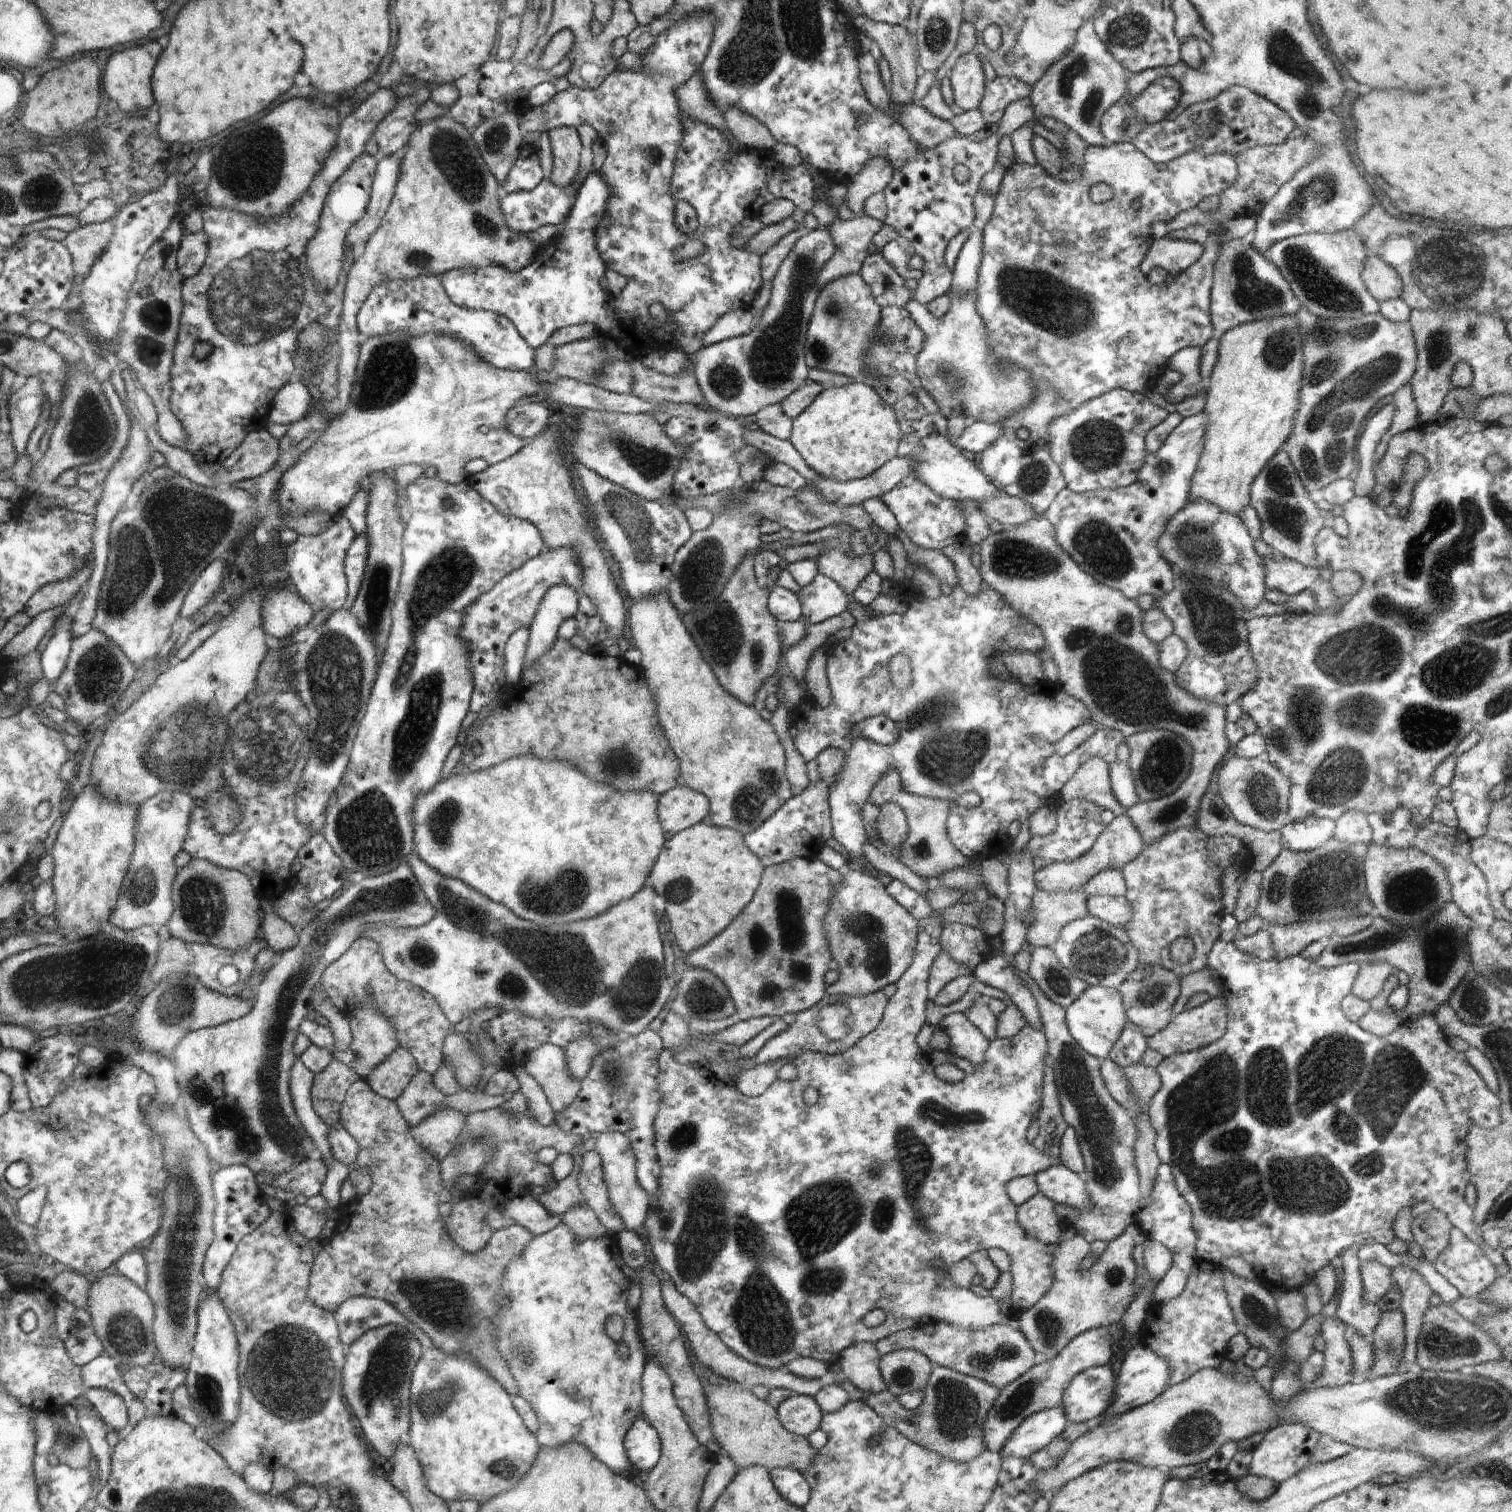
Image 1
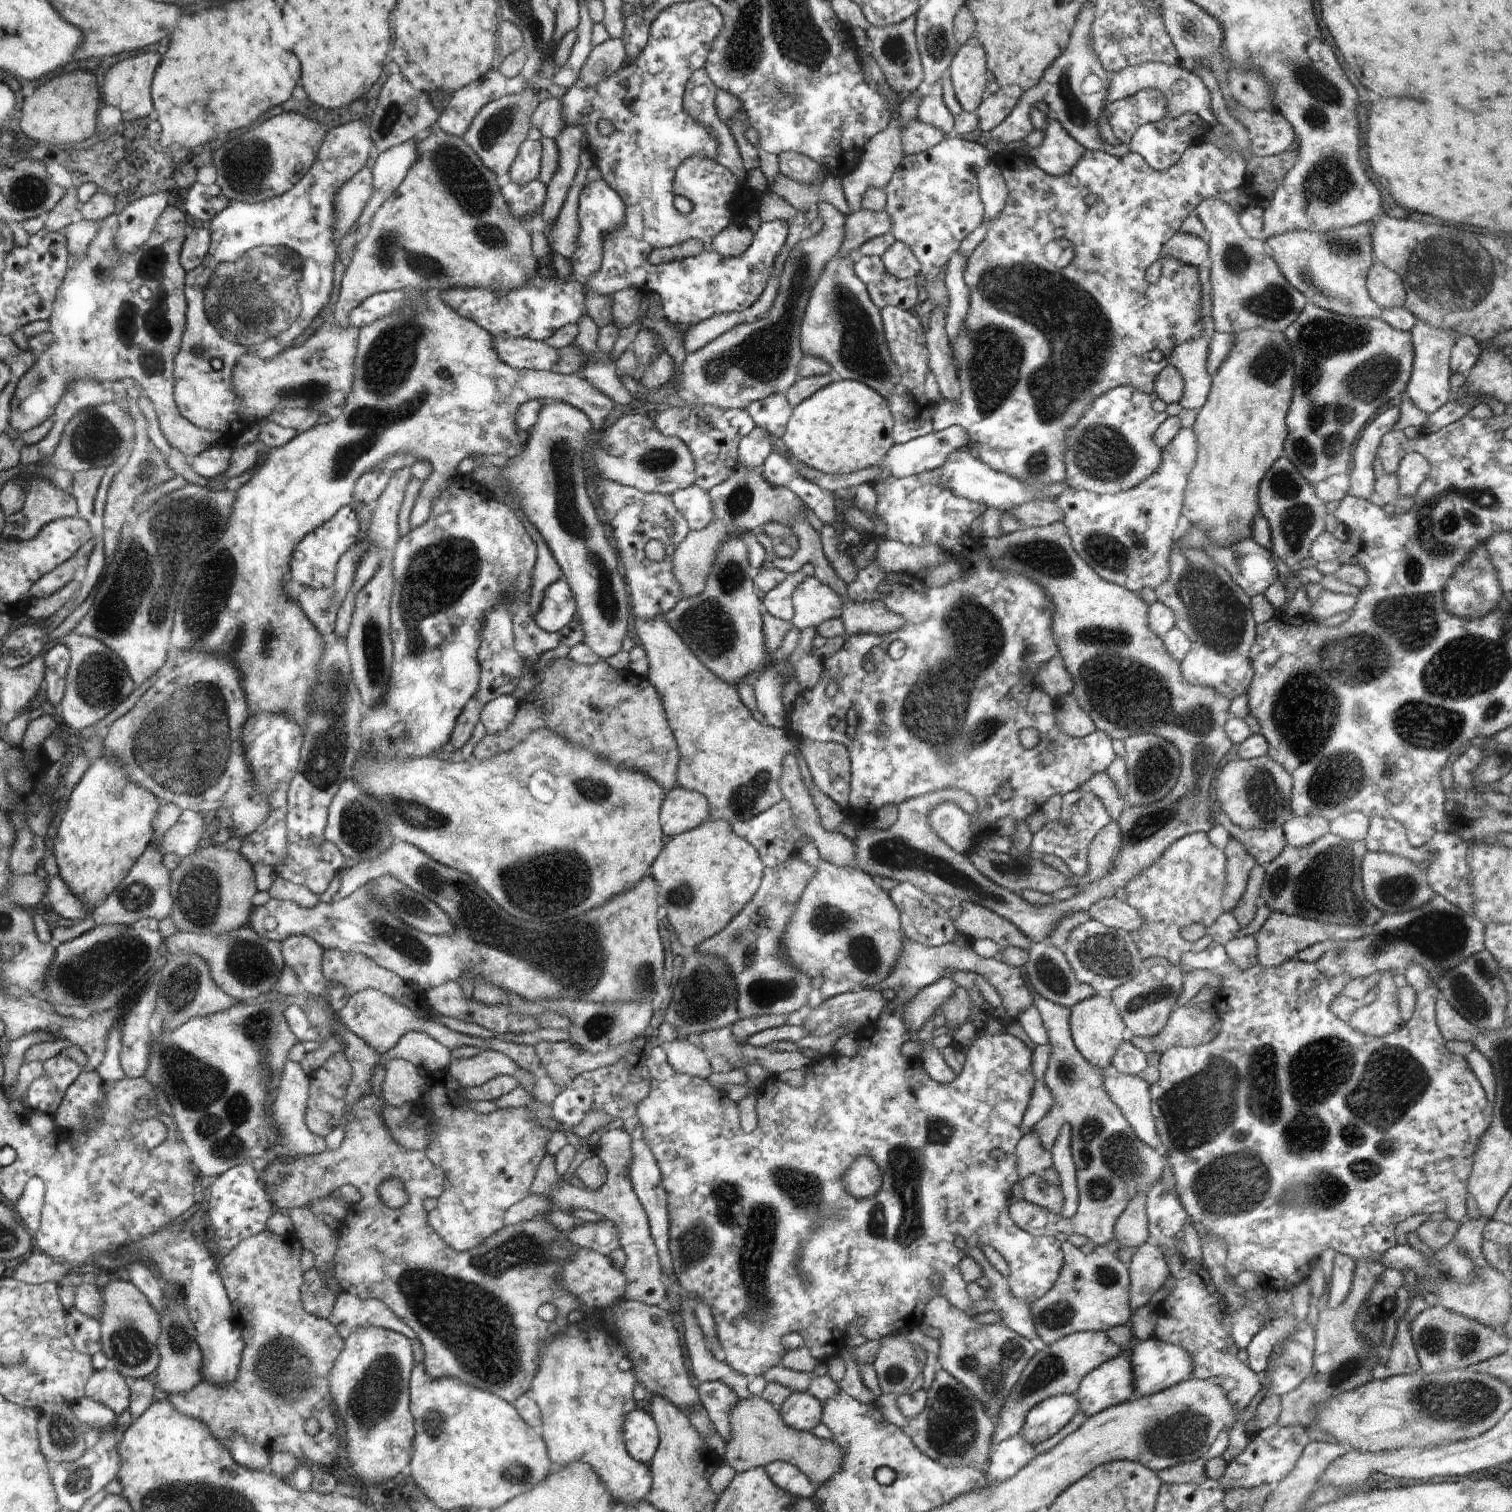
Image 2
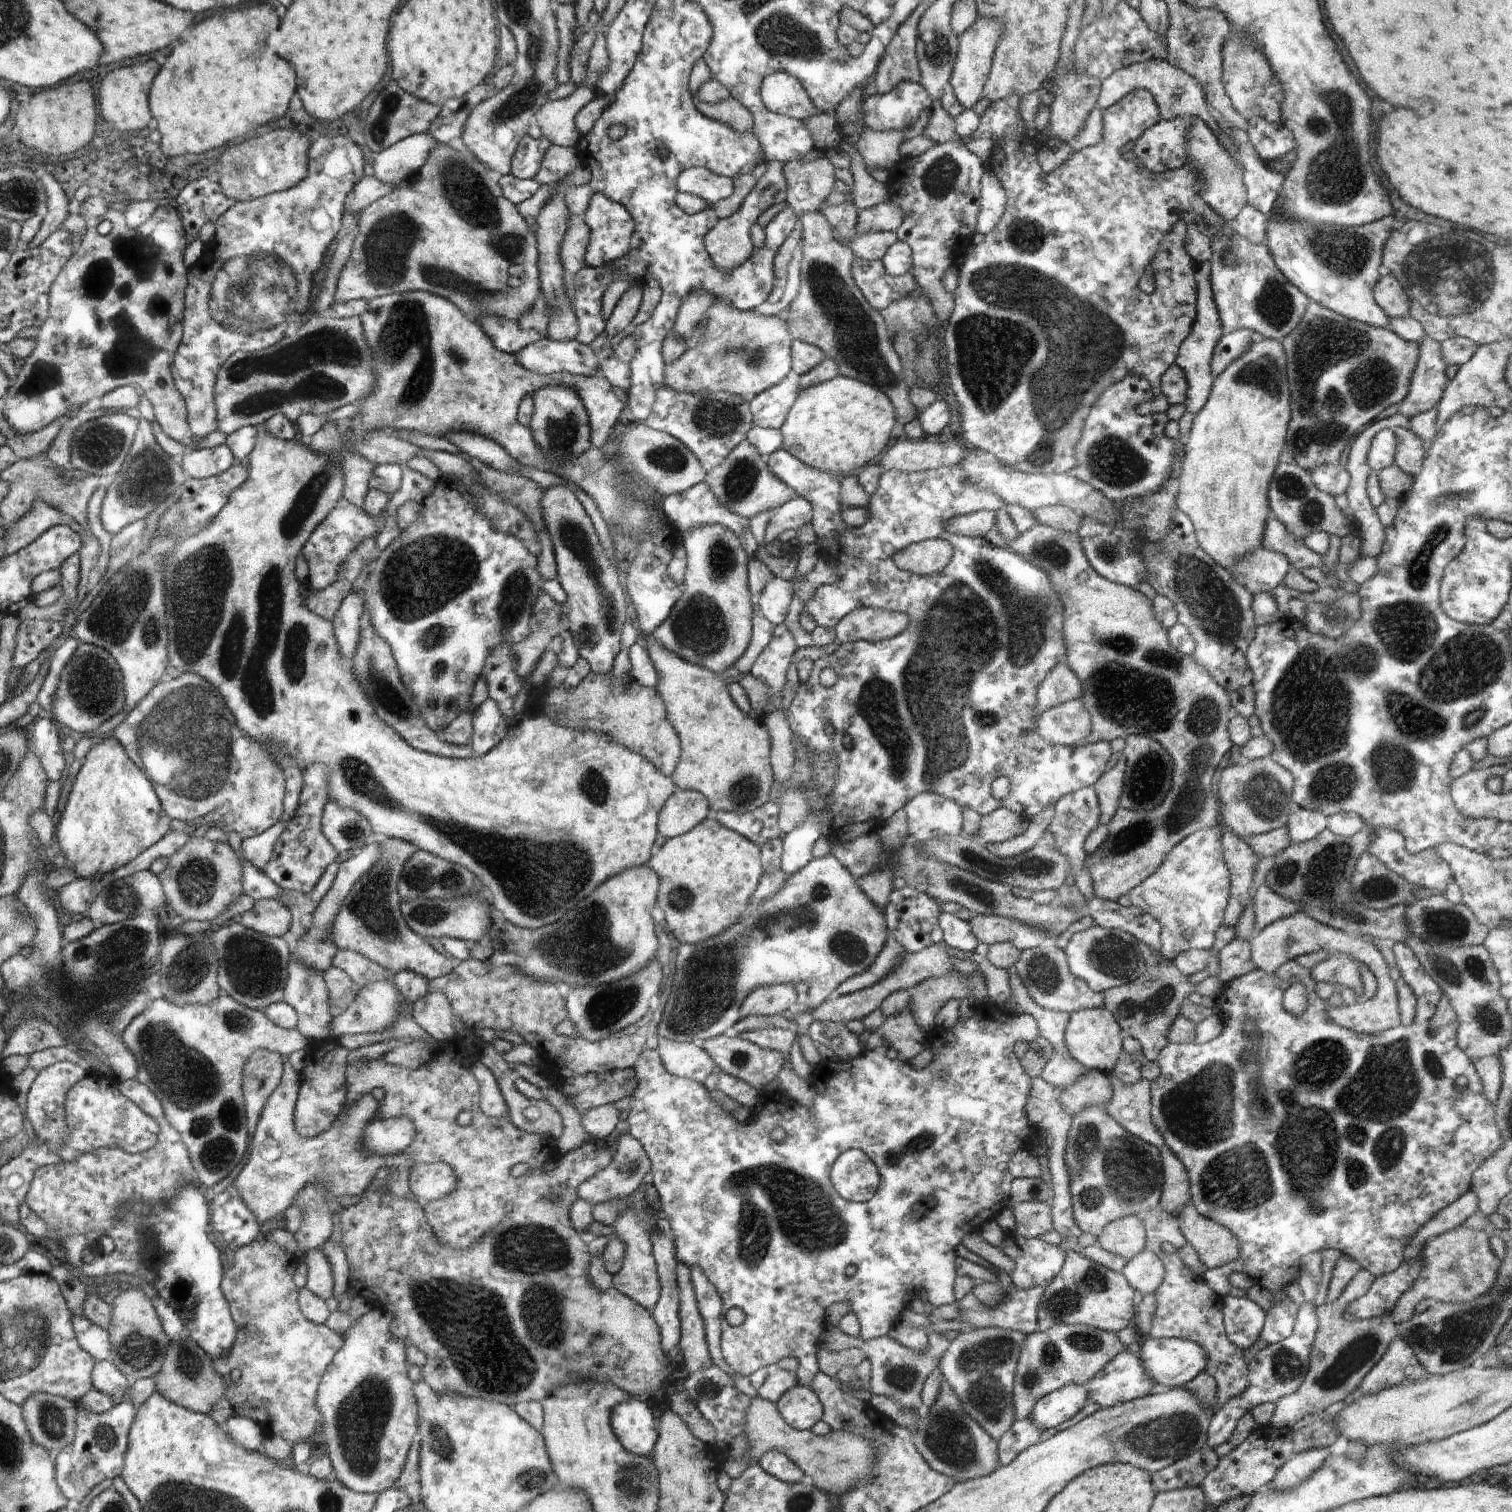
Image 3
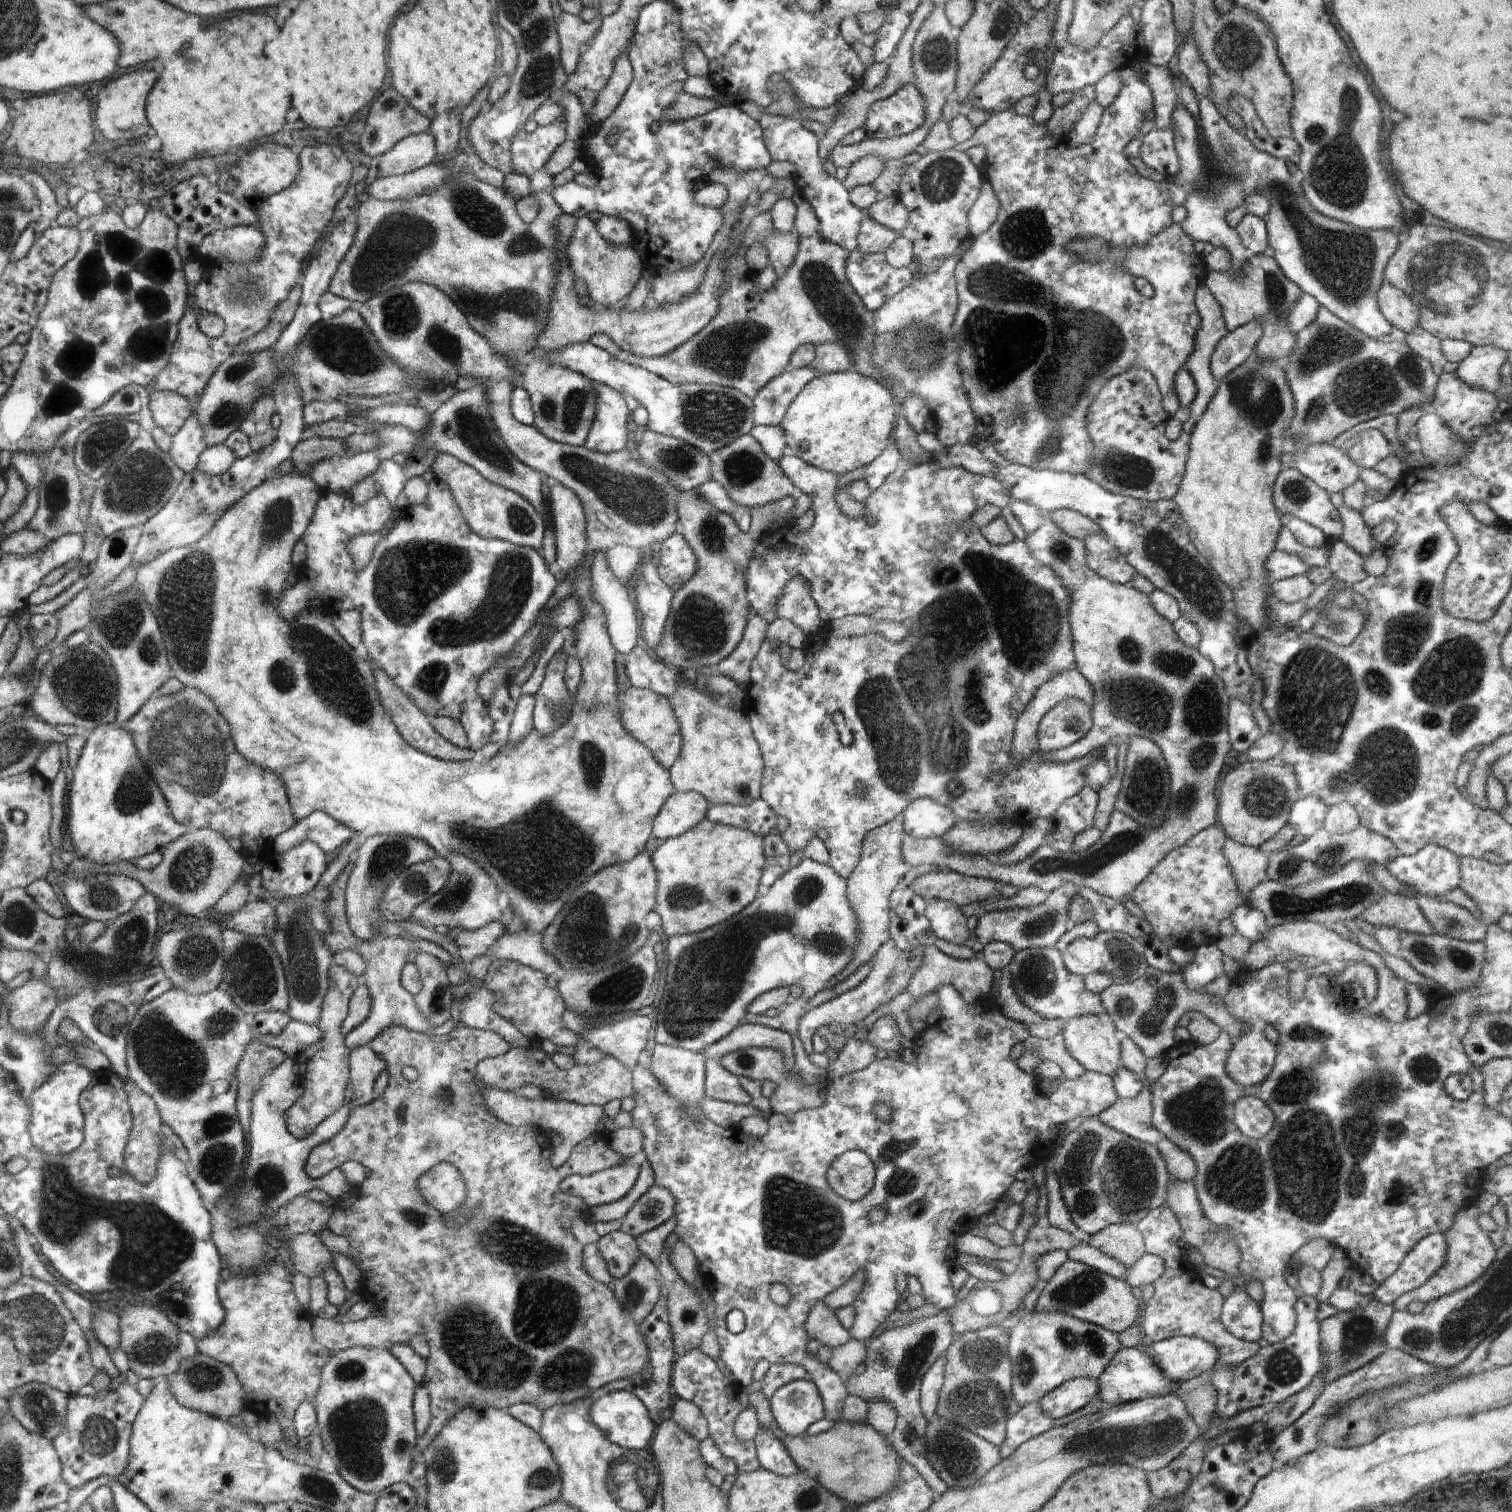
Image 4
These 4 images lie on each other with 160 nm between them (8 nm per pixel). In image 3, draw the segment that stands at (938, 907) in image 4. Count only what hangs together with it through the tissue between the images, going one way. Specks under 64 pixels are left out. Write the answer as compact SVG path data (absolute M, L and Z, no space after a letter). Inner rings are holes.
M941 911L938 914L938 926L943 933L942 943L960 952L973 952L978 946L978 940L971 932L969 922L964 922L954 914Z

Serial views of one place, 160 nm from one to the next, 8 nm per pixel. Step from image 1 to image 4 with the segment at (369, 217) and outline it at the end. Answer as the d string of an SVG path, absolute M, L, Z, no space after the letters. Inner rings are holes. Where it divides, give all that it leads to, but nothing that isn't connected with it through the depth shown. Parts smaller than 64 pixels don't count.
M429 132L410 135L399 140L386 154L373 175L403 175L425 167L438 158L435 136Z

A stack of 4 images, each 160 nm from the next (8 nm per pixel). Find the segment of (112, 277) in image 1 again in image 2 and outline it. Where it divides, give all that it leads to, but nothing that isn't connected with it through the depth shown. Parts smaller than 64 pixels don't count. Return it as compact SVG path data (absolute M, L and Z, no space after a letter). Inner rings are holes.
M158 192L154 196L142 196L134 204L122 204L119 216L119 229L115 244L122 253L134 252L134 248L145 243L154 232L157 220L168 207L168 194Z

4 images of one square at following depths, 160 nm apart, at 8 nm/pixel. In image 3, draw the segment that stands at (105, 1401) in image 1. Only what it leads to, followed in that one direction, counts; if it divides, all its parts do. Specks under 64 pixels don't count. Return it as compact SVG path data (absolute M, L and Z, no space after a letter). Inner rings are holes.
M96 1361L92 1372L93 1388L119 1401L128 1390L126 1376L110 1361Z

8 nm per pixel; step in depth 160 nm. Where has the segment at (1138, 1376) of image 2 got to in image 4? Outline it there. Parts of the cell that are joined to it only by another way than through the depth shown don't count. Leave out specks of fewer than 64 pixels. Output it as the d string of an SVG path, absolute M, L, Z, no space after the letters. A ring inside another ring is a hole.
M1186 1335L1153 1342L1145 1351L1165 1378L1177 1385L1194 1376L1207 1375L1219 1358L1213 1344Z

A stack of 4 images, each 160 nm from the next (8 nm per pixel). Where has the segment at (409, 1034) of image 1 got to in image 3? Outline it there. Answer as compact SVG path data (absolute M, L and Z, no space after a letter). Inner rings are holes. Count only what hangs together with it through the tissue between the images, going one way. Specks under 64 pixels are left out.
M338 949L332 958L332 967L344 970L352 982L356 982L358 987L366 986L378 981L388 981L389 972L386 972L381 965L376 964L361 953L347 949Z

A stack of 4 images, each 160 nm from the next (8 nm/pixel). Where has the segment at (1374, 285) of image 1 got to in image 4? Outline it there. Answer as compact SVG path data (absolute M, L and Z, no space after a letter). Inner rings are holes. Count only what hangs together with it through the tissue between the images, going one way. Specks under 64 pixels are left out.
M1385 282L1377 292L1377 303L1386 320L1406 333L1420 327L1420 308L1411 298L1390 282Z

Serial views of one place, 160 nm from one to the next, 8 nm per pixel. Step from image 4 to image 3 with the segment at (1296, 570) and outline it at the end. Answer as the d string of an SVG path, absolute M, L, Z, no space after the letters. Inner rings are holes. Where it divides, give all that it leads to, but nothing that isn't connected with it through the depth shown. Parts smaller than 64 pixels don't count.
M1260 547L1242 556L1242 560L1238 560L1231 574L1238 584L1254 596L1264 592L1271 593L1281 585L1290 567L1286 556Z

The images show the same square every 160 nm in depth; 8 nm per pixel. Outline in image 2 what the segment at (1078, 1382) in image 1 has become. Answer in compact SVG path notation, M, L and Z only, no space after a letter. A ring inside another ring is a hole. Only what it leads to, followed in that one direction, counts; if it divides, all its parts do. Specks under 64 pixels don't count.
M1119 1354L1085 1374L1075 1392L1078 1411L1087 1418L1128 1401L1130 1395L1133 1395L1132 1365Z

